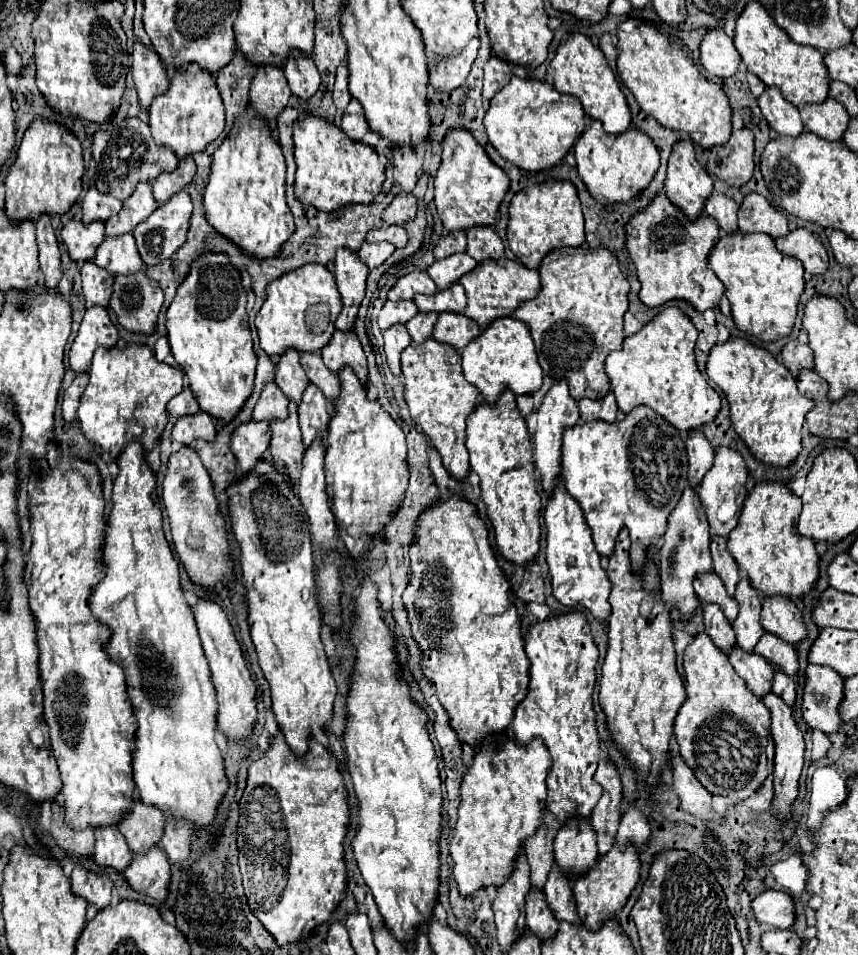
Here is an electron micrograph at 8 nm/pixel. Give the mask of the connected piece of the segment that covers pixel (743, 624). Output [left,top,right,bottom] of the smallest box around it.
[733,577,765,653]

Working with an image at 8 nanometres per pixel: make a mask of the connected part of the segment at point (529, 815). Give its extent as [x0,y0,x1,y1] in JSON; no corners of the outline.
[451,737,551,897]

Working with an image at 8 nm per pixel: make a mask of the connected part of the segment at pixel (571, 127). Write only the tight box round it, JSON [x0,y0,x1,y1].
[485,75,585,171]

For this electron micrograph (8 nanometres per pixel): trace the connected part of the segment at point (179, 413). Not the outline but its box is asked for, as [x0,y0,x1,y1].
[167,389,199,419]

